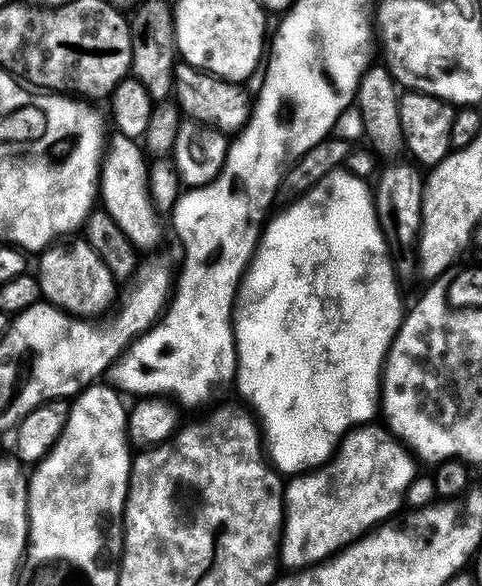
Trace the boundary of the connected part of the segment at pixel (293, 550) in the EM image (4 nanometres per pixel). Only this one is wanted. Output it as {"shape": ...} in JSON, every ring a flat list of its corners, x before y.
{"shape":[[361,426,359,428,352,429,347,436,340,442,340,447,335,456,328,461,322,468,316,469,315,472,310,472,302,476,289,479,287,481,284,490,284,530,282,533,282,543,278,553,279,559,288,567,288,570,303,570,312,567,313,565,321,565,325,561,331,560,337,553,344,551,349,545,354,544,361,537,365,537,373,529,379,528,385,522,391,521,392,516,399,510,400,504,405,503,408,487,414,482,414,478,418,474,418,460,415,455,406,447,403,440,396,439,391,432,387,430,381,430,381,432,375,432,375,427]]}

